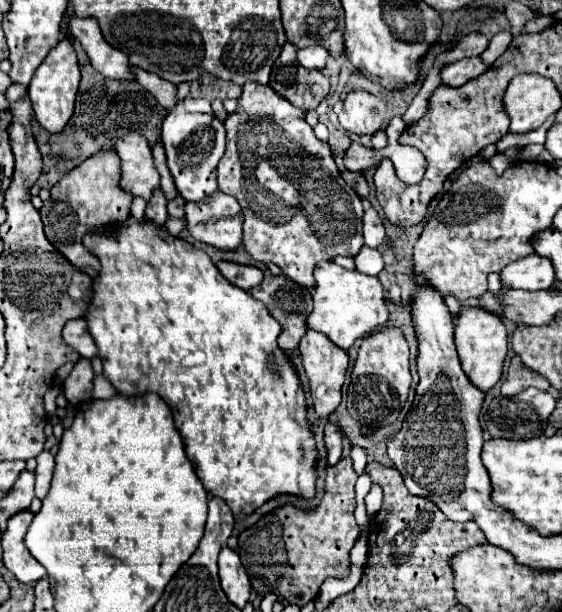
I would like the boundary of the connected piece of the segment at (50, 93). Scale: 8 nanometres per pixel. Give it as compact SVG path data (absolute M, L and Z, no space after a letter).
M69 40L59 42L43 60L43 64L37 68L31 84L29 84L29 98L33 104L35 120L47 130L47 132L61 132L69 118L73 116L75 106L75 94L79 88L79 66L77 66L77 54Z

